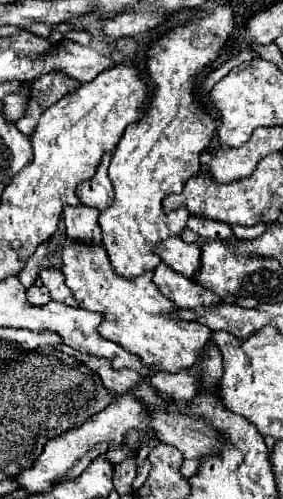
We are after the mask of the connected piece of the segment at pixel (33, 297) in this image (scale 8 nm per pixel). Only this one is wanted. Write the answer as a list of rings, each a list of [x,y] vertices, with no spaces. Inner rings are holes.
[[[31,285],[27,289],[27,301],[33,303],[33,305],[47,305],[51,301],[49,289],[47,287],[35,287],[35,285]]]

